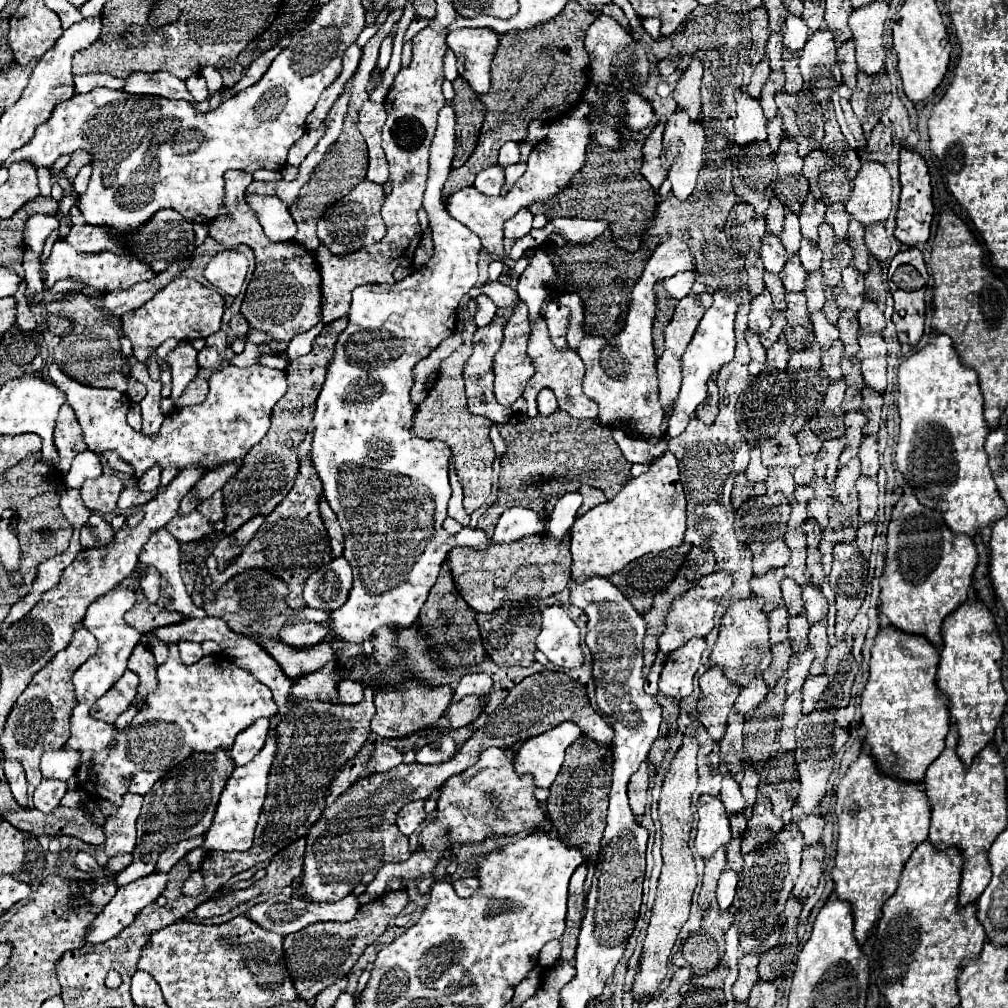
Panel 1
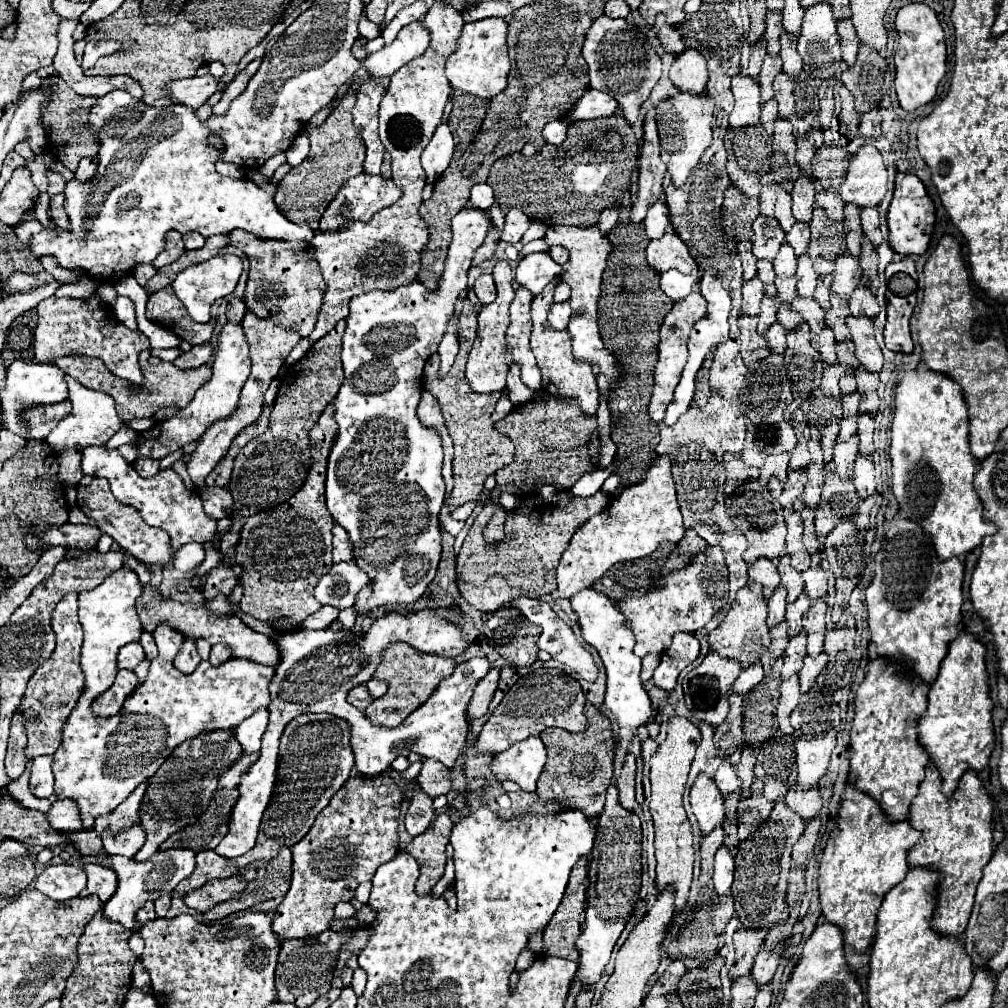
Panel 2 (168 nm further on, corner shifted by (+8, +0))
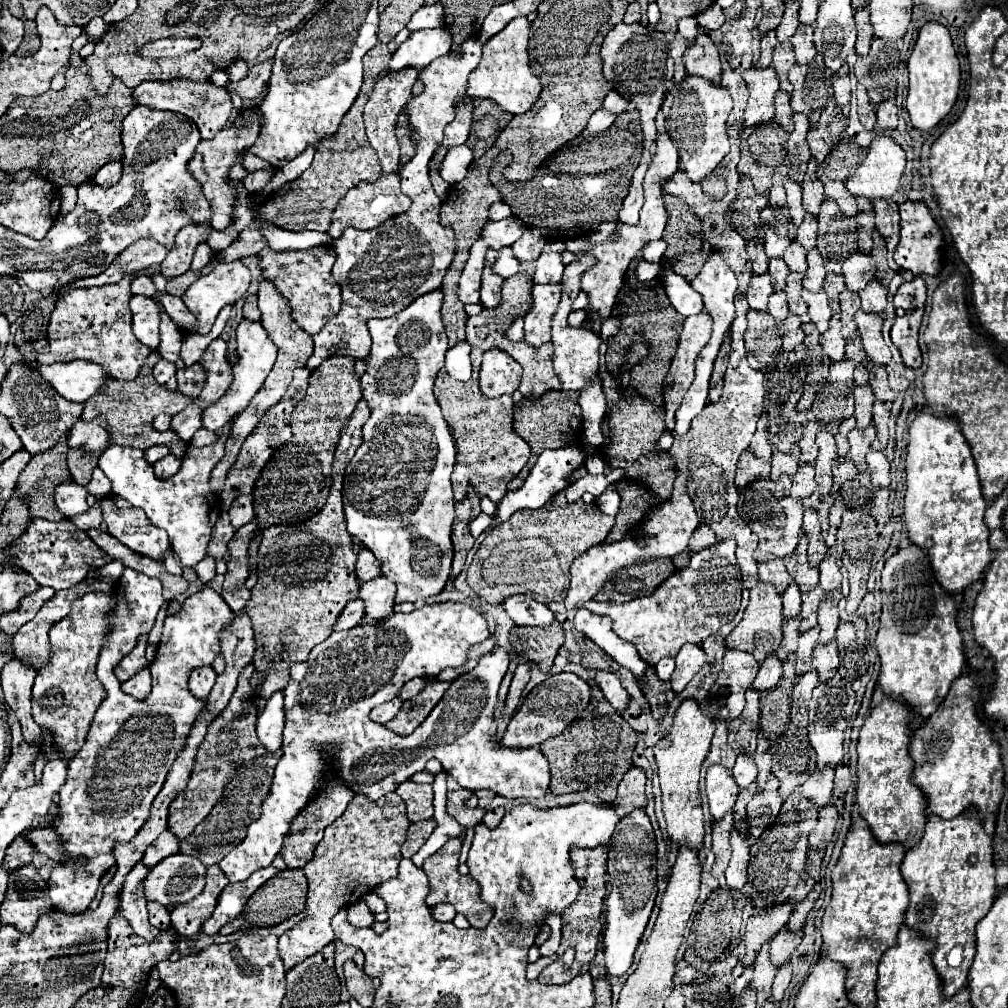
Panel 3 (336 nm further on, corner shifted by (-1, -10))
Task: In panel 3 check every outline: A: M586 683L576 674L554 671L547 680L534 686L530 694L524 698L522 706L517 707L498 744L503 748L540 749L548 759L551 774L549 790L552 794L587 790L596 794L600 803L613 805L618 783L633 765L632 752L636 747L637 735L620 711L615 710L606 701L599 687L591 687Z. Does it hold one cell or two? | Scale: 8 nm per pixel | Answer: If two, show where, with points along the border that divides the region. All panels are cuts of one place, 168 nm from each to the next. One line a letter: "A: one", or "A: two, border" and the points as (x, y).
A: two, border (591, 687), (588, 707), (558, 735), (545, 739), (538, 746), (539, 748)

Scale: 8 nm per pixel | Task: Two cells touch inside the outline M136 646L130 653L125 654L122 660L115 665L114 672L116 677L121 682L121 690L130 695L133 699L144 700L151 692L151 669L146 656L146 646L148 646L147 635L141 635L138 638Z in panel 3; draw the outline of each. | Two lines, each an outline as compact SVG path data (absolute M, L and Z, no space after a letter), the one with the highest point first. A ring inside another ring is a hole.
M141 635L138 638L136 646L130 653L125 654L122 660L115 665L114 672L121 683L126 682L129 678L138 675L141 670L150 668L146 656L146 646L148 646L147 635Z
M145 668L138 675L121 683L121 690L133 699L144 700L151 692L151 669Z

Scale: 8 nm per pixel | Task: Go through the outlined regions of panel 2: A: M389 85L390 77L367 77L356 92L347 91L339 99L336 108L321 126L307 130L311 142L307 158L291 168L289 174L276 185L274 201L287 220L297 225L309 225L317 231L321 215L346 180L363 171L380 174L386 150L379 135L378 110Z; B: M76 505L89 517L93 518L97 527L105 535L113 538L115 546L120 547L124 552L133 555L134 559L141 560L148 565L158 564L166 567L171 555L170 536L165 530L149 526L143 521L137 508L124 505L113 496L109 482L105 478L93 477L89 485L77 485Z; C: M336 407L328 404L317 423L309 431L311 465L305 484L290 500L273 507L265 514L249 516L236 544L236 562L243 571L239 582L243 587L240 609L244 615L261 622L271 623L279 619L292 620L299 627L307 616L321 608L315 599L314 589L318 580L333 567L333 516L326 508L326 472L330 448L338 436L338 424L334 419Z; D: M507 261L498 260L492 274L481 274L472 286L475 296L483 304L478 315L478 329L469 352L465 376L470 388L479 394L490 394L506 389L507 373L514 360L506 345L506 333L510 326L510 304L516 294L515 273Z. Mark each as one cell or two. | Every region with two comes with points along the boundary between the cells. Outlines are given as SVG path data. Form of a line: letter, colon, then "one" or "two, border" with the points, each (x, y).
A: two, border (356, 92), (351, 118), (364, 142), (364, 170)
B: one
C: one
D: two, border (492, 274), (495, 297), (483, 305)

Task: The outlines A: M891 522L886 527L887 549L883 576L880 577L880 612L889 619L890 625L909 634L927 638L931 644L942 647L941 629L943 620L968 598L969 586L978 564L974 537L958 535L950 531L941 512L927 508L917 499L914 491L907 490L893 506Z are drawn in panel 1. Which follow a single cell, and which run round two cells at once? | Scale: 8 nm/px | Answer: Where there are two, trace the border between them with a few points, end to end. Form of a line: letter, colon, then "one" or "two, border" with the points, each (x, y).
A: one

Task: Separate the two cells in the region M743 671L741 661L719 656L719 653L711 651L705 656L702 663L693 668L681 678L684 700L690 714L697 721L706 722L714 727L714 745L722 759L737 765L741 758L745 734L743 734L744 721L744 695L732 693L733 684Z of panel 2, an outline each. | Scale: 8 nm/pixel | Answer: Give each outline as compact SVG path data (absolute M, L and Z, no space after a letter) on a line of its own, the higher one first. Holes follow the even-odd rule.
M711 651L705 656L702 663L693 668L681 678L684 700L690 714L697 721L706 722L710 726L717 727L724 722L730 709L729 696L732 693L733 684L743 671L741 661L719 656L719 653Z
M731 693L729 696L730 709L724 722L714 727L714 745L722 759L737 765L741 758L745 734L743 734L744 721L744 695Z

